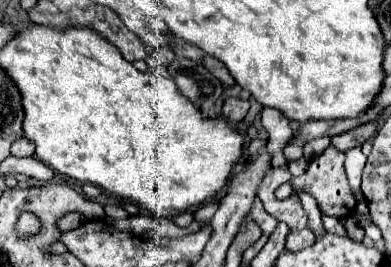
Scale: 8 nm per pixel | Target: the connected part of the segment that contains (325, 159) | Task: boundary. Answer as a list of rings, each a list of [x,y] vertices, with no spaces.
[[[329,146],[321,156],[317,156],[317,158],[311,160],[311,164],[309,164],[309,168],[305,170],[303,176],[291,180],[293,194],[307,192],[307,194],[311,194],[311,196],[317,200],[319,210],[321,210],[325,216],[335,216],[337,220],[347,218],[347,216],[351,214],[351,210],[355,208],[357,202],[355,202],[355,196],[353,196],[351,188],[349,188],[343,162],[345,162],[345,154],[339,152],[337,148]]]

